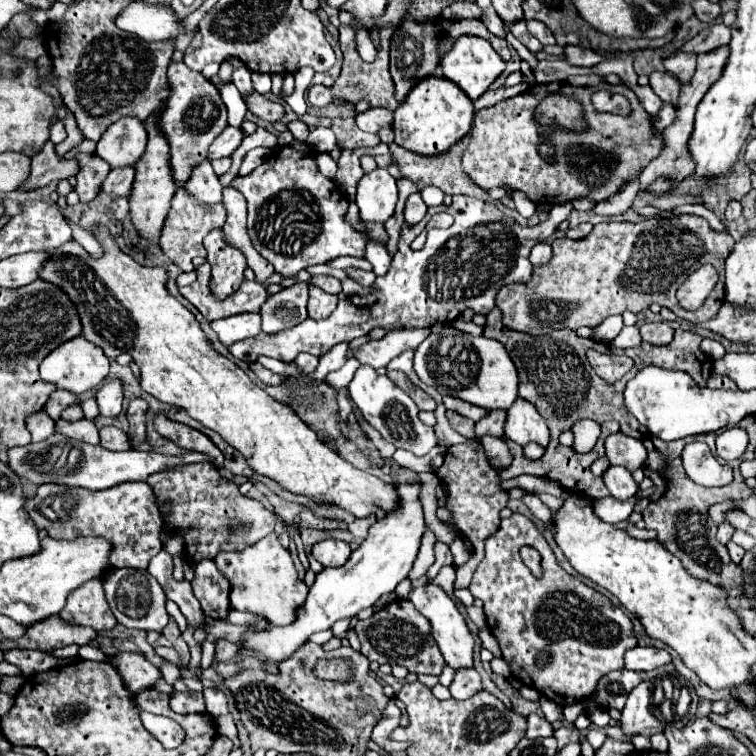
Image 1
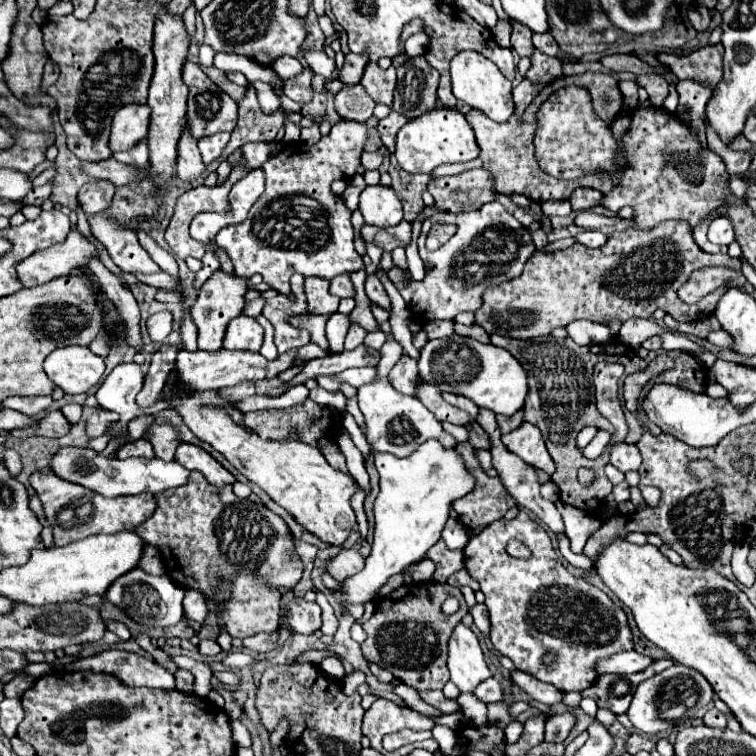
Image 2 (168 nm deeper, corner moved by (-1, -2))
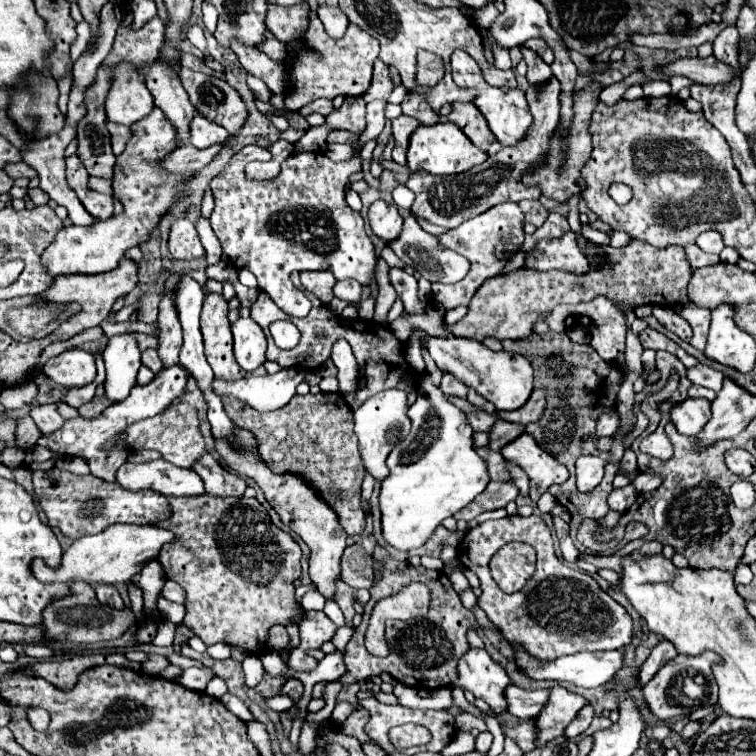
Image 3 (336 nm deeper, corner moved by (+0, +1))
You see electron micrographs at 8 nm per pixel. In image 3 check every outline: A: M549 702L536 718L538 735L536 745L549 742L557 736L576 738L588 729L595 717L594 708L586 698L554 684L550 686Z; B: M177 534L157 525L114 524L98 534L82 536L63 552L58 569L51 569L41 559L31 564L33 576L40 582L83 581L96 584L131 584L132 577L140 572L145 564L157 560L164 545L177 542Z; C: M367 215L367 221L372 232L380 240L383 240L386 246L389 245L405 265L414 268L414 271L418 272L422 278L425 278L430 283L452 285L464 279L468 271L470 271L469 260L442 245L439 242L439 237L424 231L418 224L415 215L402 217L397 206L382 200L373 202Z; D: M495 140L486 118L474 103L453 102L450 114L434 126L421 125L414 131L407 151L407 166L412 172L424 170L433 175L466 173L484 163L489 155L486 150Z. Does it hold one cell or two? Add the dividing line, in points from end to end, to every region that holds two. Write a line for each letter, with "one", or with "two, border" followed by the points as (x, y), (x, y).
A: two, border (588, 705), (566, 726), (563, 735)
B: one
C: two, border (403, 217), (399, 235), (388, 244)
D: two, border (443, 119), (451, 121), (475, 145), (485, 151)

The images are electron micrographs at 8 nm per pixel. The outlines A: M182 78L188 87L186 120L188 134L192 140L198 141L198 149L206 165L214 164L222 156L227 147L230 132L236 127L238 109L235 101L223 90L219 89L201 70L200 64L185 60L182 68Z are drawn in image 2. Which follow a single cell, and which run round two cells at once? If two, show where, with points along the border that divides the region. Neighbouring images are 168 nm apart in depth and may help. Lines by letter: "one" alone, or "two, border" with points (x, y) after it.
A: two, border (229, 132), (215, 132), (203, 136), (198, 141)

